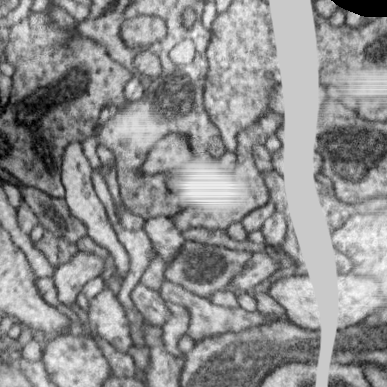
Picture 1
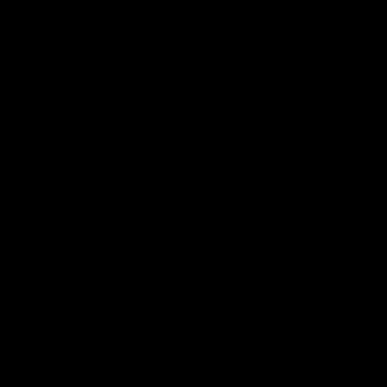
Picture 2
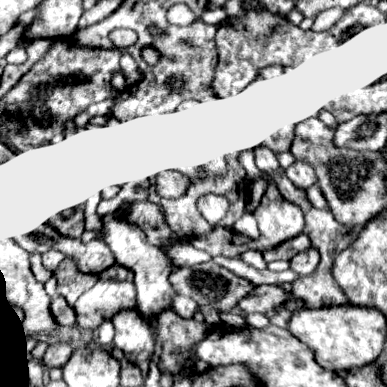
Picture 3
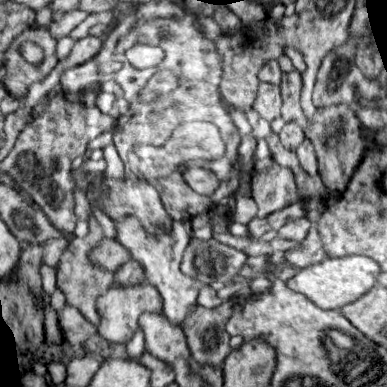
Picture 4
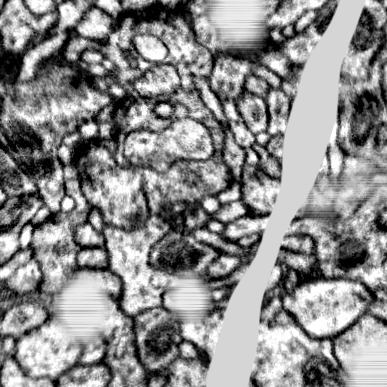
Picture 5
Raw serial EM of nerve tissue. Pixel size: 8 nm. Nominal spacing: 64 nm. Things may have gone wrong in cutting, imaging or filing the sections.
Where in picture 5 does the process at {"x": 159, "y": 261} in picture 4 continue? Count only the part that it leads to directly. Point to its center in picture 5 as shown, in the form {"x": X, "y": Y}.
{"x": 128, "y": 251}

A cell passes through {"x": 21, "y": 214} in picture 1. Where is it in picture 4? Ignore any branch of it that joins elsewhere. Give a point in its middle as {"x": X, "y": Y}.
{"x": 52, "y": 249}

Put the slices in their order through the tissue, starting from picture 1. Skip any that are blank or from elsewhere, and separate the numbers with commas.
1, 3, 4, 5

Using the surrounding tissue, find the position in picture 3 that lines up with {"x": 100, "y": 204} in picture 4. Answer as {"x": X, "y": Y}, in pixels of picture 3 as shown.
{"x": 109, "y": 217}

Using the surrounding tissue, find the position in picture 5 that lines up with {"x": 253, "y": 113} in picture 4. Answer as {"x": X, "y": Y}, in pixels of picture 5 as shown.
{"x": 238, "y": 122}

